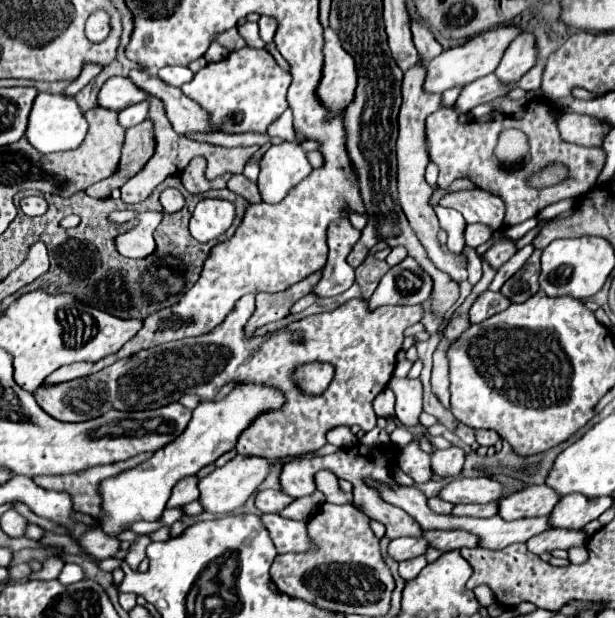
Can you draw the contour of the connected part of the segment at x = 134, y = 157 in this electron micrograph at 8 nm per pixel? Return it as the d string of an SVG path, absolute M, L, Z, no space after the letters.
M144 120L126 130L126 138L124 138L122 152L120 152L118 172L114 172L112 176L108 176L102 182L88 186L86 194L92 198L110 198L110 192L114 188L120 188L124 182L128 182L134 174L138 174L152 154L154 154L152 122Z

